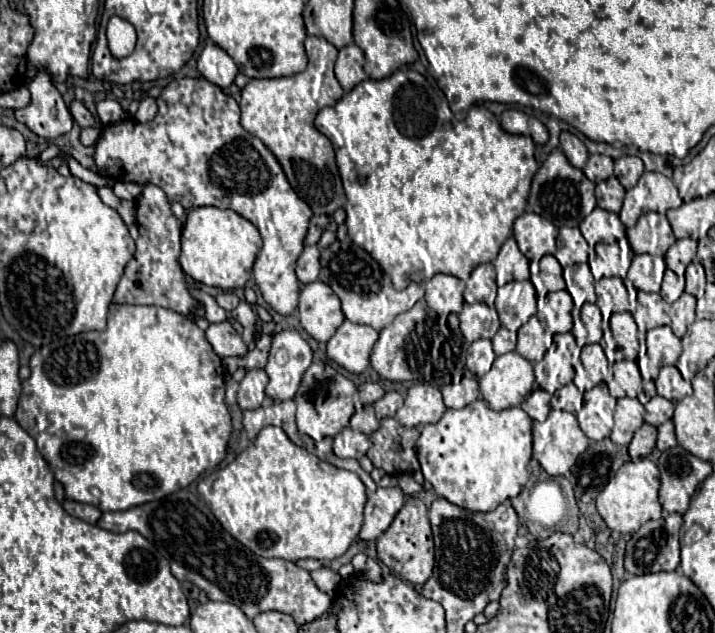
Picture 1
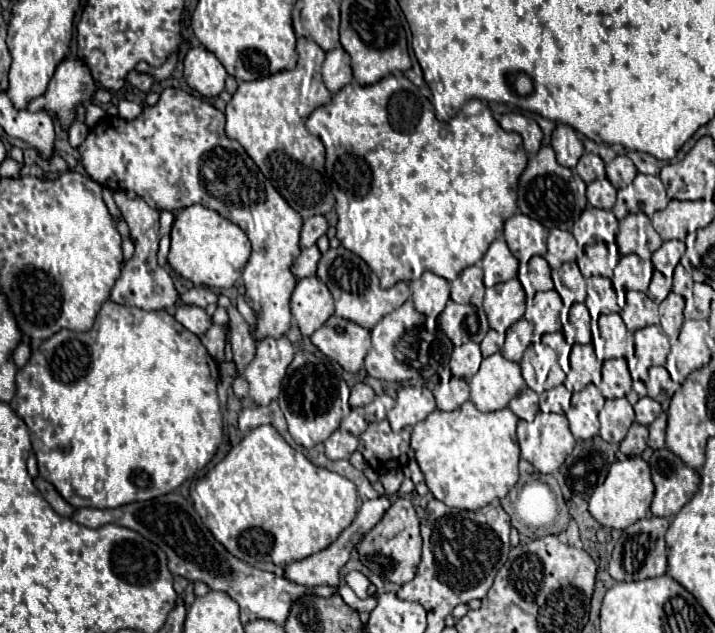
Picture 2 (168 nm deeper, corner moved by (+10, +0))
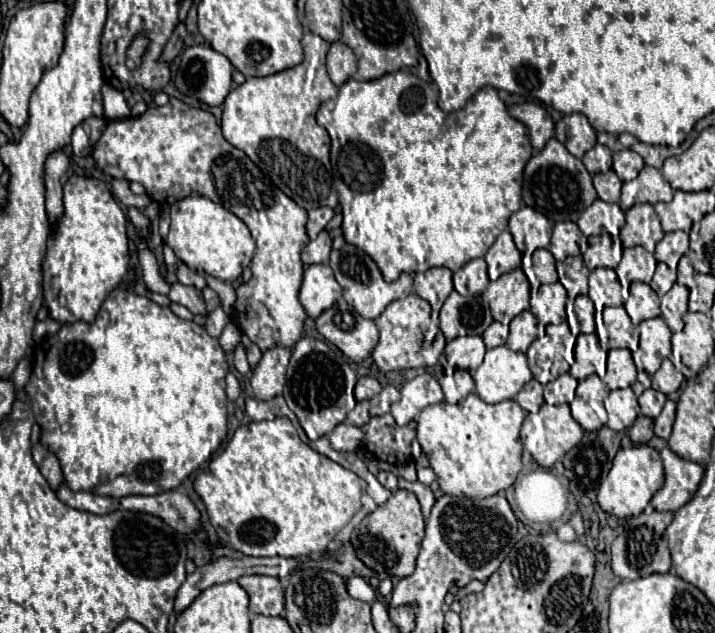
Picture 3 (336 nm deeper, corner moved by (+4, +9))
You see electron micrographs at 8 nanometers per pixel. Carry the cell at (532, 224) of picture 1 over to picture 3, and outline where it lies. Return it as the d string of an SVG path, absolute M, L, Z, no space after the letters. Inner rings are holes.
M521 207L509 219L509 231L523 257L531 257L535 249L547 247L551 241L551 221L531 207Z

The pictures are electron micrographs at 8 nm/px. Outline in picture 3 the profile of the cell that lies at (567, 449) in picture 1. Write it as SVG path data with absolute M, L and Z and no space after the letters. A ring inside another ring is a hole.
M543 405L539 413L529 413L521 427L521 443L533 455L541 467L553 467L569 449L573 449L583 437L581 425L571 417L569 405Z

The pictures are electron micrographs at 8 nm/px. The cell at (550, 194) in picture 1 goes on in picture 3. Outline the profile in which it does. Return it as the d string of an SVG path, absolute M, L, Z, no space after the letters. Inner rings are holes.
M555 137L547 141L547 145L535 153L523 171L523 201L531 209L543 213L549 221L577 221L583 209L597 199L595 187L591 183L591 175L581 163L581 159L573 157Z

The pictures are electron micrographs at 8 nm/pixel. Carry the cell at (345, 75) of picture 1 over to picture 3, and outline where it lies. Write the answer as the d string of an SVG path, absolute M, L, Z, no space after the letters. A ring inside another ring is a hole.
M341 41L331 43L331 49L327 53L327 73L331 81L341 87L349 77L353 77L357 71L357 57L355 53Z

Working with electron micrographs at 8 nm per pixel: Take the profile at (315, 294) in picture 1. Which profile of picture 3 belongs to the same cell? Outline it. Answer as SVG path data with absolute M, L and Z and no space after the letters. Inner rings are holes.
M309 265L303 275L303 285L299 291L299 301L309 317L319 317L325 309L337 303L343 289L335 281L329 265Z

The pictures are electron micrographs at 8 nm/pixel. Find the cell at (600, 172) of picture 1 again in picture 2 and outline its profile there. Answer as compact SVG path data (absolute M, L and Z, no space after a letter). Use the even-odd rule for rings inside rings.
M585 152L581 156L581 160L579 160L579 164L577 164L575 170L583 178L583 182L587 182L587 184L593 182L593 180L606 177L605 163L599 156L593 153Z

